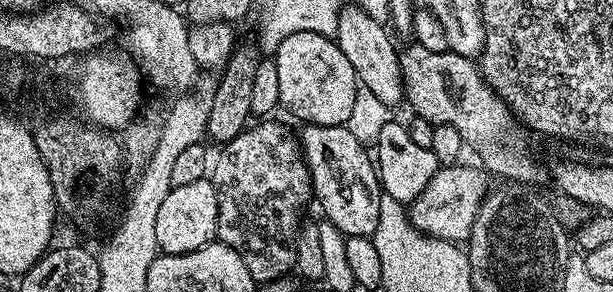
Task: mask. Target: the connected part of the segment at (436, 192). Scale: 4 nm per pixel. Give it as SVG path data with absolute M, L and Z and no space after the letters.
M441 165L427 187L407 207L409 221L418 231L433 239L448 239L450 243L458 245L468 240L475 225L475 217L487 194L486 172L480 166L461 166Z

